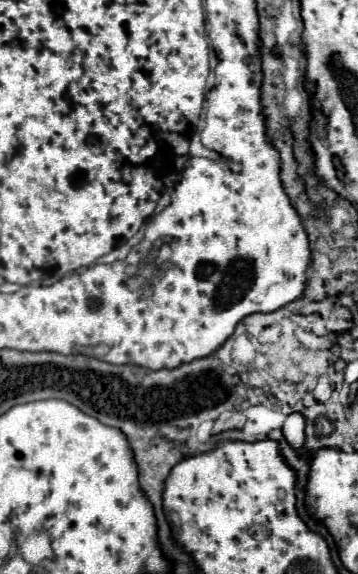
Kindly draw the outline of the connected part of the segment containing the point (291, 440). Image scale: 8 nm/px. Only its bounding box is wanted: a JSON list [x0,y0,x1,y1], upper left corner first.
[282,412,304,450]

